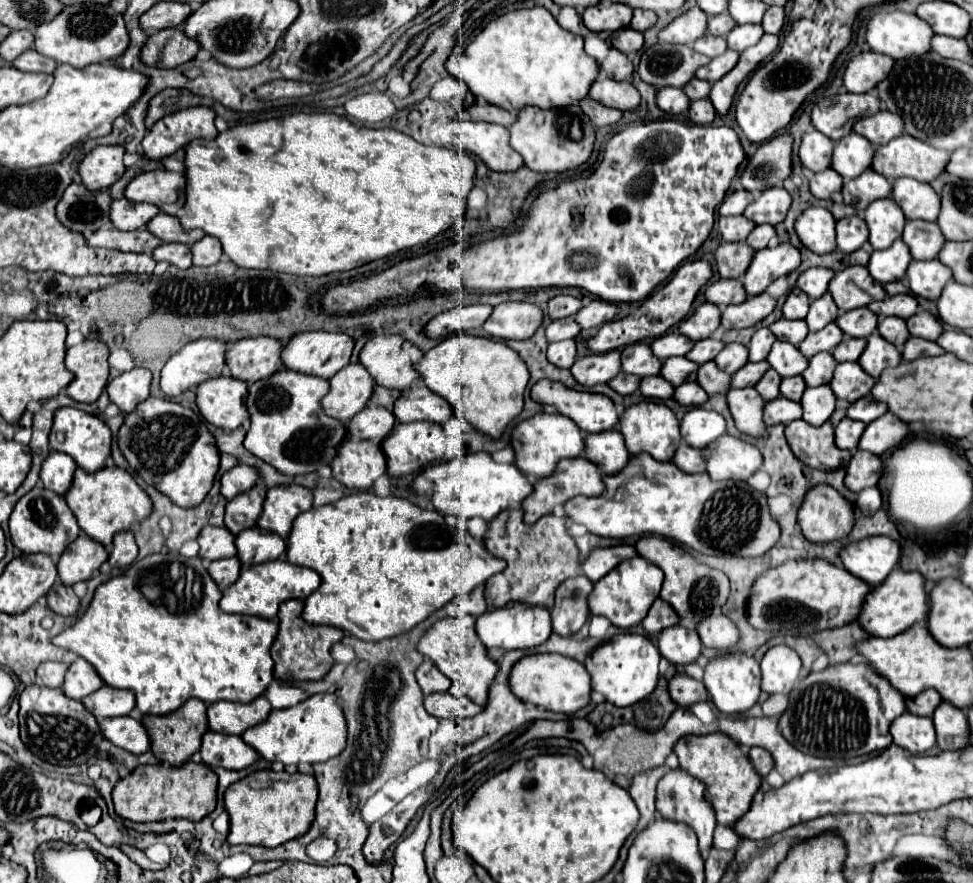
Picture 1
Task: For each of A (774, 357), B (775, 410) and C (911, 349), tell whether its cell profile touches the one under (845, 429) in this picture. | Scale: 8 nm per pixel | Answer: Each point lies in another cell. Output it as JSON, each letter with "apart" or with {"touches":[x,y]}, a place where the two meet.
{"A":"apart","B":"apart","C":"apart"}

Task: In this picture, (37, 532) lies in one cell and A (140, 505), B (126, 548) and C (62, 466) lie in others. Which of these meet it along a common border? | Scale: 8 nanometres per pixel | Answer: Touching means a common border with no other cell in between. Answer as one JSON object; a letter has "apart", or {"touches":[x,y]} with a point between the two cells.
{"A":{"touches":[73,514]},"B":"apart","C":{"touches":[51,490]}}

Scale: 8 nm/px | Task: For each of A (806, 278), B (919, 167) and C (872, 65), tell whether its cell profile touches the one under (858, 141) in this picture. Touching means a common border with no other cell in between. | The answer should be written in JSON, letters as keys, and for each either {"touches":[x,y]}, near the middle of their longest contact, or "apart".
{"A":"apart","B":{"touches":[872,156]},"C":"apart"}

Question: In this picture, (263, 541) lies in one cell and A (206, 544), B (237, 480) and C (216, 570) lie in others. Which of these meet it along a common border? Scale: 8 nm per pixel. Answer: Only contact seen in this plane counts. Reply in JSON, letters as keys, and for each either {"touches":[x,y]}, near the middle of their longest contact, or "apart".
{"A":{"touches":[235,545]},"B":"apart","C":{"touches":[240,561]}}

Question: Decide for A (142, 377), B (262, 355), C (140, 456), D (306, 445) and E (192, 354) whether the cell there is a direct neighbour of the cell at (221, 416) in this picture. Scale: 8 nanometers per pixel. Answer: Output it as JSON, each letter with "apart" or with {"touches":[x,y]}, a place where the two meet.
{"A":"apart","B":{"touches":[238,379]},"C":{"touches":[202,418]},"D":{"touches":[246,405]},"E":{"touches":[210,379]}}

